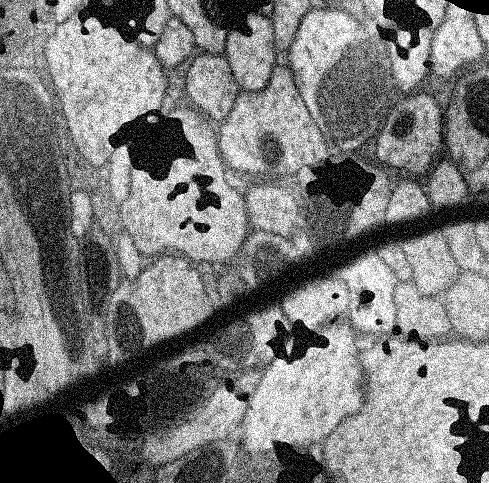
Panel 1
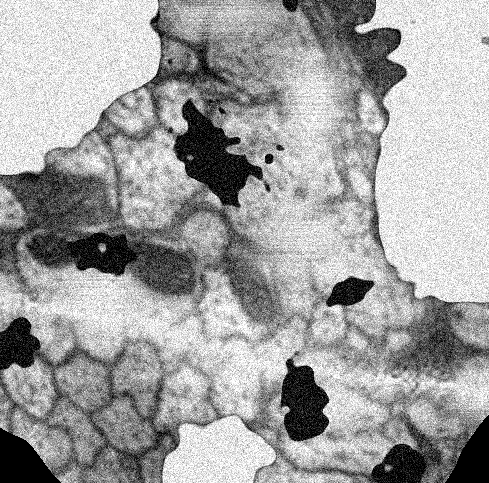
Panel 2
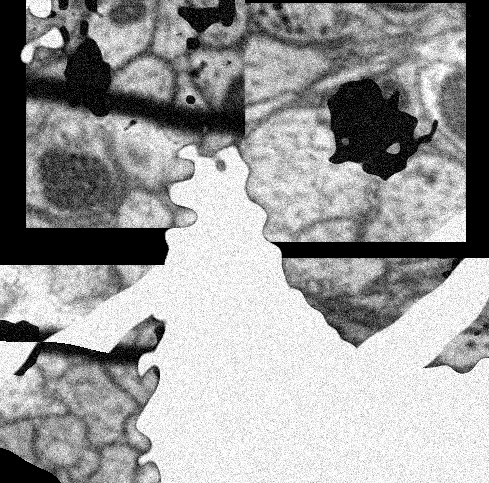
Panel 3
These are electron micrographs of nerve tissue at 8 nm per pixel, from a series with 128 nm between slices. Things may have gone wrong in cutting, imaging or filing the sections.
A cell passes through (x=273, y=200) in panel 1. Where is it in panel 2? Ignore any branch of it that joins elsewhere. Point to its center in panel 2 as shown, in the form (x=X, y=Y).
(x=206, y=231)

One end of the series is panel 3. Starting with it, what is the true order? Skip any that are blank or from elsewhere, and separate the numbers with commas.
3, 2, 1

